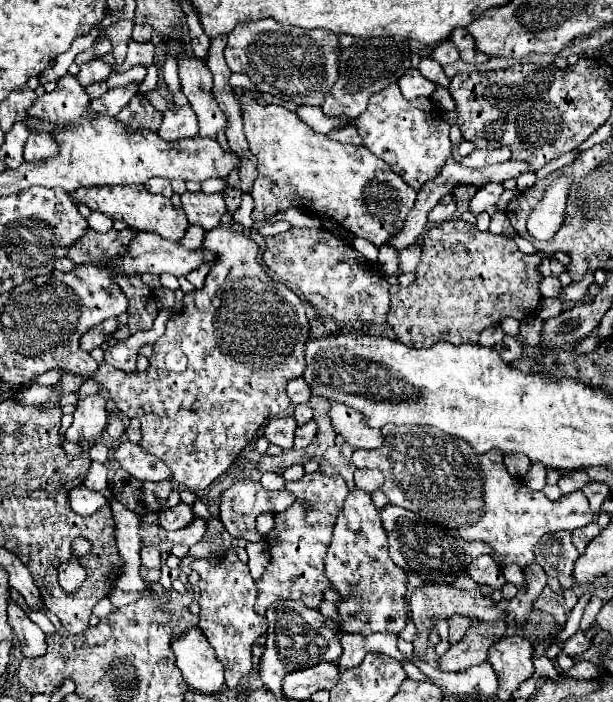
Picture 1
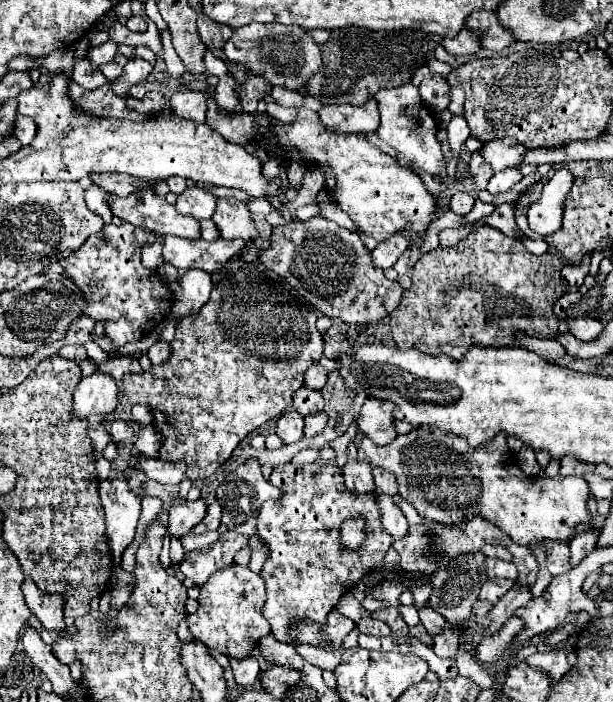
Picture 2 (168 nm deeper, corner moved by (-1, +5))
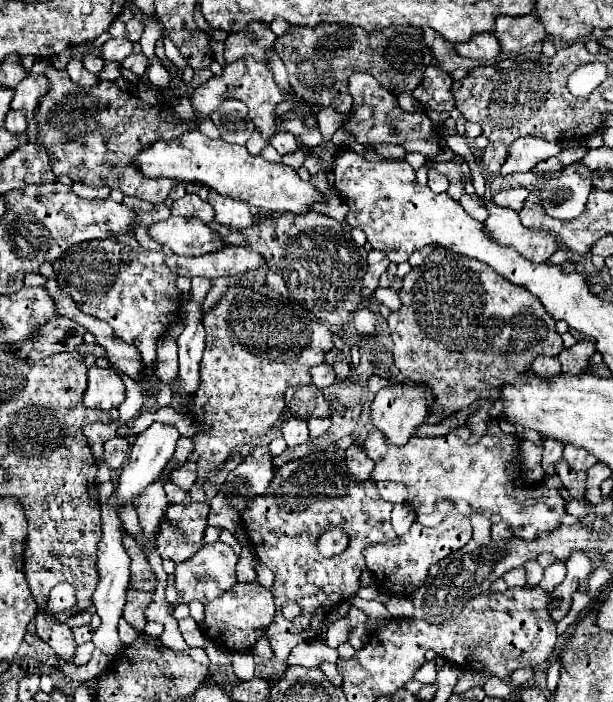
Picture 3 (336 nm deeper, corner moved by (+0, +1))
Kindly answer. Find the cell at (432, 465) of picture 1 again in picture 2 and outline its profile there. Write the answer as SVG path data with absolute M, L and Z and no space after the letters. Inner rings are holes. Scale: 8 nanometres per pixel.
M417 427L411 433L397 435L391 443L379 447L363 439L357 459L367 459L397 477L399 495L407 499L421 517L445 525L465 523L469 517L483 517L505 531L517 545L533 545L545 537L569 541L579 523L591 523L587 499L589 483L583 477L527 477L513 461L505 443L505 433L483 447L471 447L463 437L439 431L437 427Z

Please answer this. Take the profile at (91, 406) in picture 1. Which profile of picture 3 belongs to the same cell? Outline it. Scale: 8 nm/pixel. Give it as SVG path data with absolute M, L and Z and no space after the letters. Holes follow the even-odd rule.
M90 367L88 389L84 393L86 407L110 411L124 401L124 383L114 367Z

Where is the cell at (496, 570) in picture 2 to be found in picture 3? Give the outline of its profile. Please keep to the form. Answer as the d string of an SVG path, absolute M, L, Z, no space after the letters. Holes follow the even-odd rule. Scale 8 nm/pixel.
M524 567L512 569L504 575L504 581L508 583L508 587L526 587L526 575L524 575Z

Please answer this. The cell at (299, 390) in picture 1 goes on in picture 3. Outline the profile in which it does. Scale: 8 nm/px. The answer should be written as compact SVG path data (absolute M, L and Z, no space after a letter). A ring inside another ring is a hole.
M320 363L316 367L312 367L312 383L318 387L318 389L326 389L328 385L332 385L336 381L336 373L330 365L326 363Z

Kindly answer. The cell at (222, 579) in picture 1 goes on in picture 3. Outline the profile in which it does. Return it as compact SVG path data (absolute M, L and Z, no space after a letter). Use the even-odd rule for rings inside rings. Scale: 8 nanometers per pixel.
M236 583L230 591L206 605L206 619L200 627L220 647L232 653L246 653L252 651L256 641L266 635L266 629L274 619L274 611L274 599L268 589L258 583Z

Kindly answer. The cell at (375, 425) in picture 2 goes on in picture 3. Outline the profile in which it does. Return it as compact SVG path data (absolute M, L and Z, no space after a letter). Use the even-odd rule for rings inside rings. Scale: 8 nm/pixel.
M392 383L376 393L376 399L372 403L372 423L378 431L386 435L386 439L394 445L406 445L408 439L416 433L416 427L420 427L426 421L428 409L432 403L432 391L424 383Z

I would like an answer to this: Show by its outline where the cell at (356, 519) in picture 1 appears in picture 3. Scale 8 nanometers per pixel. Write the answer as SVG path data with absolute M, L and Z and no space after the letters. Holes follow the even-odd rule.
M360 445L348 447L348 451L346 451L346 463L348 463L350 473L352 473L356 479L360 479L360 481L370 479L370 473L372 473L372 469L374 469L374 461L366 455L364 447L360 447Z

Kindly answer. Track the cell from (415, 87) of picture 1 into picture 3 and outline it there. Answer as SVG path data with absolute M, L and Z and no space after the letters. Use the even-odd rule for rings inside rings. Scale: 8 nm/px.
M430 65L424 73L422 83L414 89L414 97L434 111L450 111L454 109L454 97L452 97L452 77L442 71L436 65Z

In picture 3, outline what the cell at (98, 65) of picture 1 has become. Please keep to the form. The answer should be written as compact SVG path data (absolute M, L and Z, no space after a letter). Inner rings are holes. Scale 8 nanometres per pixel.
M110 39L102 45L102 57L106 61L122 63L126 59L126 55L132 53L132 47L134 47L134 43L128 39Z

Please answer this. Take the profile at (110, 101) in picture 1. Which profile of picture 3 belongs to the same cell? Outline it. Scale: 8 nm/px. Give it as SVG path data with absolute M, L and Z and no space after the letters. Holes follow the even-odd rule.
M132 53L132 55L128 55L128 57L122 61L122 67L124 67L124 69L130 69L130 71L136 73L138 77L142 77L144 71L146 71L146 67L148 67L148 59L146 59L142 53Z

